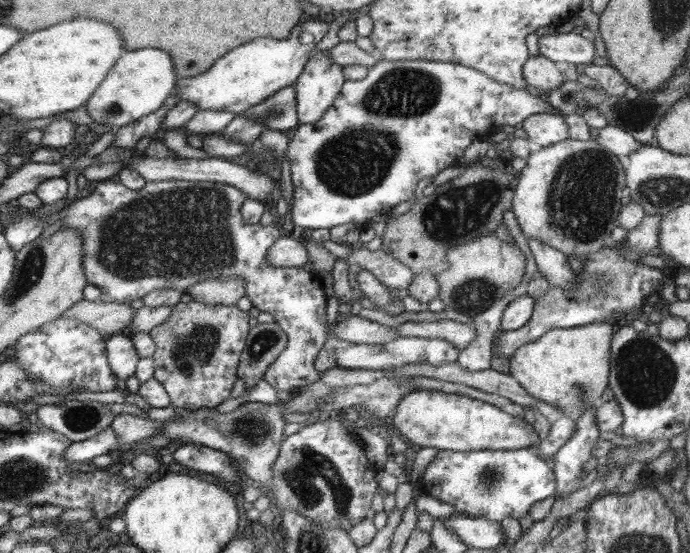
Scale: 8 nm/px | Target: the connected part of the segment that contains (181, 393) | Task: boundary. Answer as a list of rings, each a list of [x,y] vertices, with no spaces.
[[[176,303],[168,318],[149,332],[157,346],[151,356],[155,362],[155,379],[170,394],[171,406],[192,412],[200,408],[215,409],[227,402],[236,382],[236,368],[248,332],[248,311],[242,311],[236,305]]]

